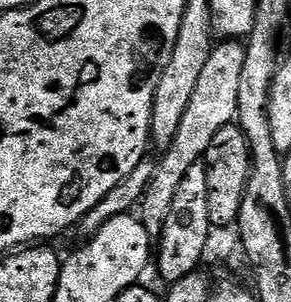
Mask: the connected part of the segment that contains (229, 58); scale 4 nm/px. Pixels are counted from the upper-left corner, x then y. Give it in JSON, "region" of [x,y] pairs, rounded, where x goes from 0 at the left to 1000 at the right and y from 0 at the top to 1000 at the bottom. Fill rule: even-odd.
{"region":[[[777,129],[725,159],[687,275],[674,275],[674,301],[660,301],[646,368],[632,368],[632,394],[619,394],[619,434],[605,434],[605,460],[591,460],[581,493],[553,510],[557,536],[546,530],[533,543],[529,576],[481,669],[481,728],[519,791],[553,785],[557,752],[591,692],[591,659],[605,659],[605,632],[632,596],[632,576],[704,523],[742,434],[808,411],[842,179],[842,146],[818,129]]]}

